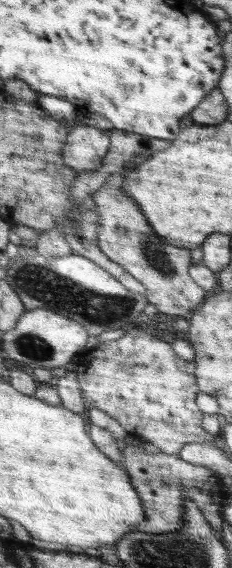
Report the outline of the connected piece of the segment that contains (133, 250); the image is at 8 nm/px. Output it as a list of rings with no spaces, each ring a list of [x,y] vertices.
[[[107,184],[93,195],[93,199],[99,211],[101,250],[139,278],[149,289],[148,300],[159,312],[189,318],[206,303],[207,290],[190,272],[194,267],[193,250],[172,245],[163,239],[149,223],[147,215],[139,207],[139,202],[123,188]]]

